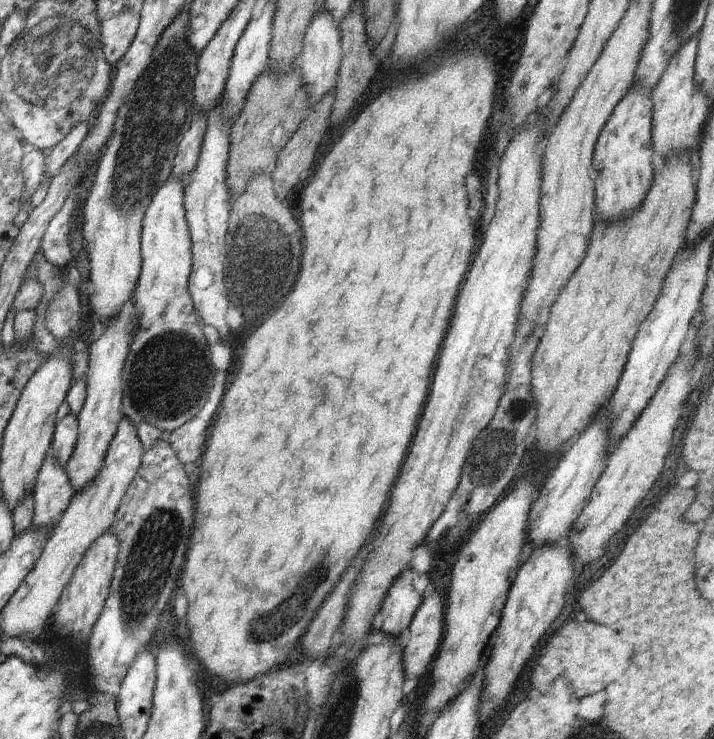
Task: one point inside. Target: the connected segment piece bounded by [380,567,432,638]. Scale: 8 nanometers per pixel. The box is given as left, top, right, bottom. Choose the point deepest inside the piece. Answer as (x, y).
(399, 606)

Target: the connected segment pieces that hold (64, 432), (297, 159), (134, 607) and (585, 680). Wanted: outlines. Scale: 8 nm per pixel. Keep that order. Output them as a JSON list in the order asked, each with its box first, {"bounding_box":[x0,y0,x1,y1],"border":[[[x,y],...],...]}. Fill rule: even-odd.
[{"bounding_box":[49,413,78,468],"border":[[[68,413],[61,422],[55,424],[49,457],[56,460],[65,468],[68,459],[72,456],[76,441],[78,440],[78,419]]]},{"bounding_box":[273,92,335,195],"border":[[[328,92],[306,117],[306,120],[300,124],[298,130],[292,135],[284,149],[277,158],[275,169],[273,170],[273,187],[276,194],[288,195],[290,190],[294,189],[300,181],[310,178],[312,175],[312,165],[314,164],[314,154],[320,145],[324,132],[331,126],[330,114],[332,112],[332,103],[335,93]]]},{"bounding_box":[88,442,194,697],"border":[[[156,442],[152,448],[143,452],[140,468],[122,497],[114,522],[109,529],[118,540],[119,552],[109,586],[110,594],[88,639],[88,658],[90,658],[88,674],[95,694],[108,692],[116,697],[122,681],[128,674],[128,667],[132,666],[136,656],[142,650],[155,648],[155,633],[160,615],[170,600],[178,574],[184,566],[184,554],[188,550],[192,524],[194,524],[194,502],[192,502],[189,469],[176,458],[176,453],[168,442]]]},{"bounding_box":[530,622,628,698],"border":[[[568,622],[554,632],[554,636],[540,650],[540,656],[530,674],[530,682],[538,692],[544,694],[556,678],[563,677],[574,688],[576,696],[582,698],[600,692],[606,688],[608,682],[618,680],[618,674],[626,672],[624,658],[628,658],[628,646],[612,628],[592,622]]]}]

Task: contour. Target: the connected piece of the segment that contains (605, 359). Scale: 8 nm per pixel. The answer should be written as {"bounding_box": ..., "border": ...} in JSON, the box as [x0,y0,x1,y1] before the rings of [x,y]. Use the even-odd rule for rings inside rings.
{"bounding_box":[530,152,696,459],"border":[[[684,152],[684,154],[668,156],[668,160],[664,162],[662,170],[655,173],[654,180],[652,180],[652,188],[648,190],[644,202],[640,204],[640,208],[636,208],[636,212],[632,212],[632,216],[630,216],[628,220],[620,220],[620,222],[595,221],[594,230],[592,230],[592,236],[590,236],[590,242],[588,243],[586,251],[586,258],[584,258],[582,264],[576,268],[576,272],[572,274],[572,278],[568,280],[568,284],[562,288],[560,296],[556,298],[556,302],[554,302],[550,309],[550,316],[543,326],[544,335],[539,340],[530,361],[532,376],[532,388],[530,388],[530,392],[532,392],[534,400],[536,400],[536,421],[530,438],[530,448],[534,448],[534,451],[536,449],[536,451],[538,450],[539,453],[542,454],[546,452],[547,455],[545,455],[544,458],[550,459],[552,456],[555,457],[558,451],[563,452],[569,443],[577,436],[580,436],[580,433],[584,432],[584,429],[588,428],[588,426],[594,422],[598,411],[610,400],[610,397],[614,394],[614,390],[616,390],[640,324],[646,320],[646,316],[650,314],[652,307],[656,304],[656,300],[658,300],[658,296],[660,296],[660,292],[662,292],[662,284],[664,284],[664,280],[666,280],[666,274],[668,274],[668,270],[672,268],[673,261],[677,258],[677,254],[682,250],[685,244],[685,235],[696,200],[696,180],[694,180],[694,176],[692,176],[694,166],[692,166],[692,162],[690,161],[690,155],[691,154],[688,154],[688,152]]]}

